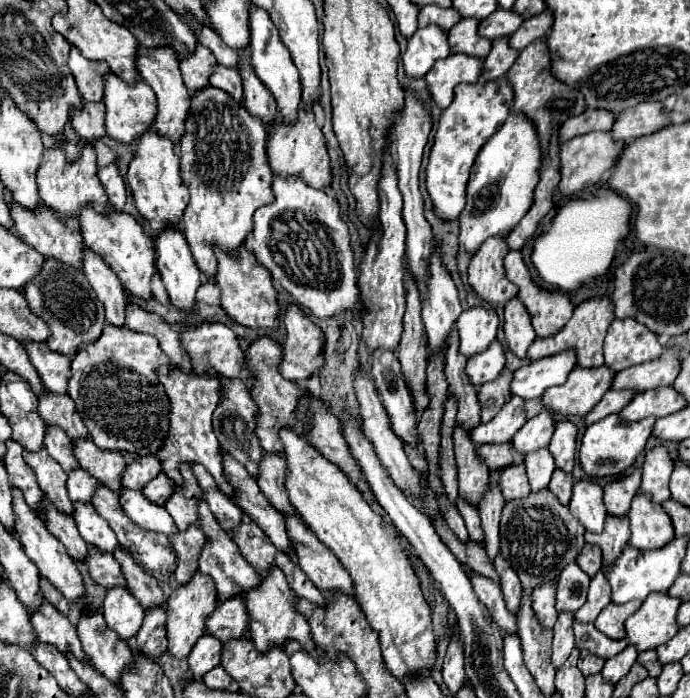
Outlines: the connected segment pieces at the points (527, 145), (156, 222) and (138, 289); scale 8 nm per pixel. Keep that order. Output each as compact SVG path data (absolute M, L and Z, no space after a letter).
M510 112L506 122L492 134L492 138L482 146L476 164L470 172L468 182L468 202L460 220L460 244L468 252L476 252L478 246L496 234L508 234L518 220L530 210L534 188L540 178L542 152L538 142L538 132L534 122L526 114Z
M148 130L146 134L142 134L142 138L136 140L136 144L138 144L138 152L128 168L128 182L130 182L138 212L142 214L142 218L150 222L152 234L156 236L166 226L180 226L190 194L180 176L174 144L168 138L162 138L154 130Z
M86 206L78 214L78 220L80 220L86 248L90 248L94 254L98 254L114 270L114 274L120 278L120 282L132 296L138 296L142 300L152 298L150 282L152 282L152 276L158 274L154 238L148 232L144 232L142 226L130 214L116 214L114 210L110 210L110 214L106 214L106 216L102 216L94 208Z

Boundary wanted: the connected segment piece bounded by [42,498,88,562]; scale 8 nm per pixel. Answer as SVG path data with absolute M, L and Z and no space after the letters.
M42 498L42 506L46 506L46 528L50 530L50 534L66 546L68 554L74 560L84 562L84 558L88 556L88 544L82 540L72 516L64 516L58 510L54 510L48 498Z

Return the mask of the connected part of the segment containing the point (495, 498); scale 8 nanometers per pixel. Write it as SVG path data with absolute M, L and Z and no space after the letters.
M490 472L490 490L486 490L484 498L478 502L480 508L480 518L482 518L482 528L484 528L484 548L488 552L488 558L494 560L500 548L500 536L498 536L498 524L500 524L500 514L504 508L506 500L502 496L500 484L498 484L498 472Z

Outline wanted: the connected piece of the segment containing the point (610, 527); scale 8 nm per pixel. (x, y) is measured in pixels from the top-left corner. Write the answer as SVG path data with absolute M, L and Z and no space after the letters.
M612 514L606 518L606 526L600 534L586 532L586 542L598 544L602 548L606 562L614 562L614 558L622 554L622 548L626 546L628 540L630 540L628 518L614 518Z

